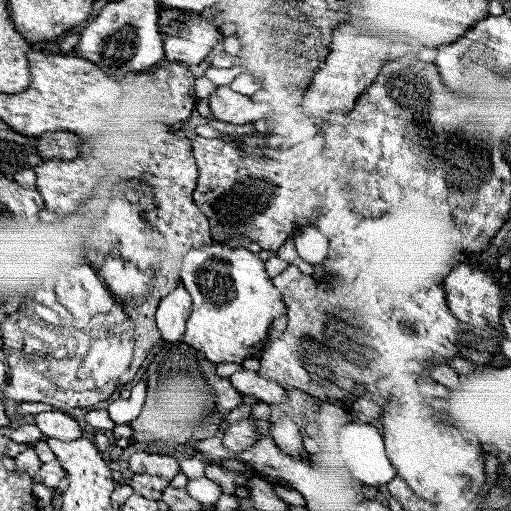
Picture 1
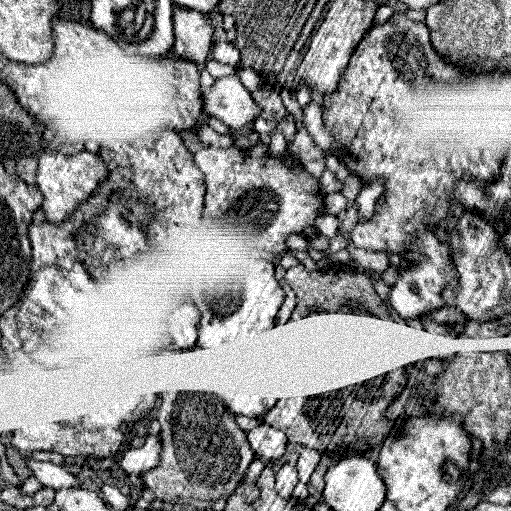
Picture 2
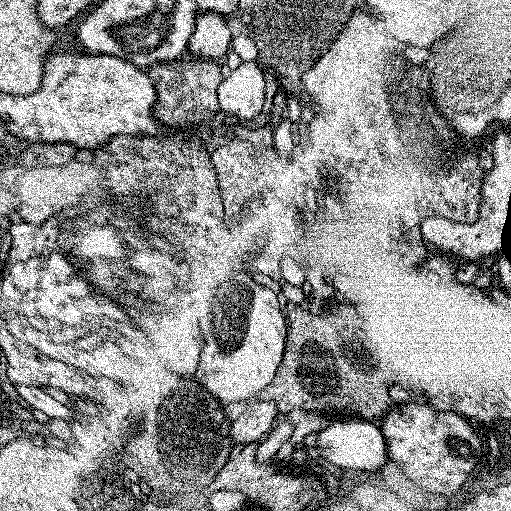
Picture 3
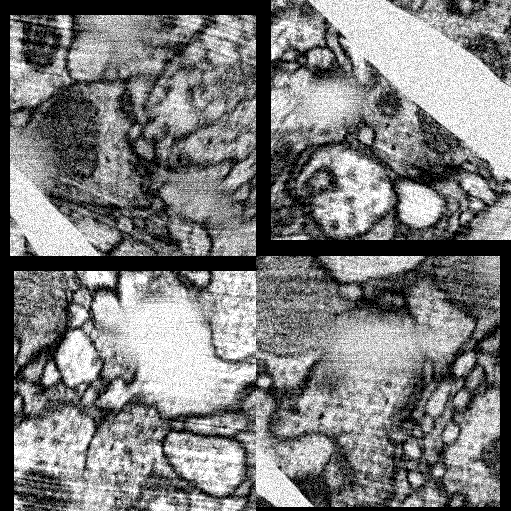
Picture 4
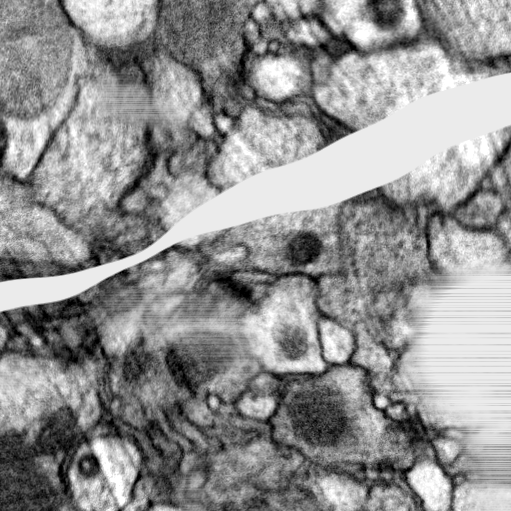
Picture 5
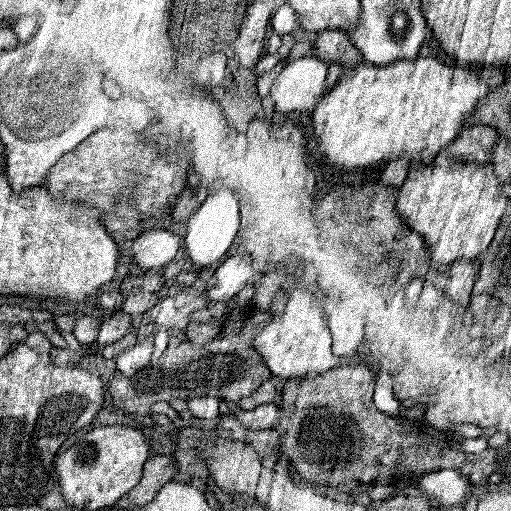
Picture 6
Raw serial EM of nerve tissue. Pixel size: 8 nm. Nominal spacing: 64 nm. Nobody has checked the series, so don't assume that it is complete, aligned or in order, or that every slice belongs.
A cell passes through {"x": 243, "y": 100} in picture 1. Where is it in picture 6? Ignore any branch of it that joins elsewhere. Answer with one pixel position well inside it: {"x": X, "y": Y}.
{"x": 303, "y": 84}

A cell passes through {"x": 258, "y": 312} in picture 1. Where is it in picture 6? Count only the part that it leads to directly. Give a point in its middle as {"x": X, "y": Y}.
{"x": 297, "y": 342}

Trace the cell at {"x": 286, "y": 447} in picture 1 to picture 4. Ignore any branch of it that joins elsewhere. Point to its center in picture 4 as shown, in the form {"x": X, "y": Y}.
{"x": 475, "y": 185}

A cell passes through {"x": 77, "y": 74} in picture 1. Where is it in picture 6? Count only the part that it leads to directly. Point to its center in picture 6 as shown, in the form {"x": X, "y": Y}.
{"x": 411, "y": 111}

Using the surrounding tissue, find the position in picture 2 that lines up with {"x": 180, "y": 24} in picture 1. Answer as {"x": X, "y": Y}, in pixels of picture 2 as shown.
{"x": 188, "y": 16}

